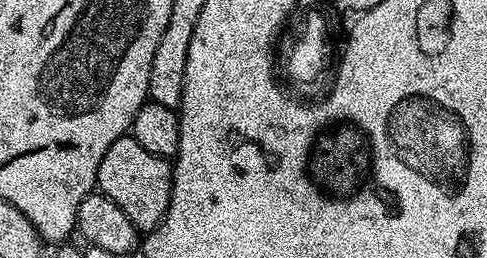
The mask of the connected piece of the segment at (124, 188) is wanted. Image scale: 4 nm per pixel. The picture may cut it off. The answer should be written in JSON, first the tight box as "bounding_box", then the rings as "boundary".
{"bounding_box":[97,134,172,234],"boundary":[[[128,134],[117,138],[117,142],[113,142],[109,150],[105,150],[105,158],[101,158],[101,166],[97,170],[97,188],[104,196],[117,202],[117,206],[121,206],[121,210],[128,216],[129,222],[133,222],[140,233],[146,234],[165,218],[171,197],[172,171],[172,161],[157,158],[157,154],[149,154],[149,150],[143,149]]]}

